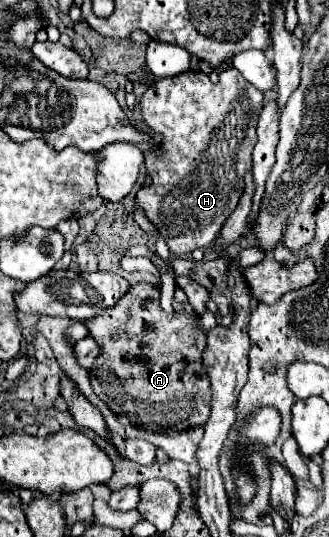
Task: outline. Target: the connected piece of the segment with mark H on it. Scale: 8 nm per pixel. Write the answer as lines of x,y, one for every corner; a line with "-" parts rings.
232,66
220,72
218,84
212,84
204,72
188,70
178,76
162,78
150,86
140,98
140,108
148,128
162,138
162,150
144,154
146,172
152,182
136,194
132,212
142,210
144,218
164,234
168,250
174,256
186,256
194,248
206,248
216,240
224,220
236,210
236,204
244,194
244,176
252,168
256,120
260,108
264,108
264,94
258,88
252,88
252,84
248,84

